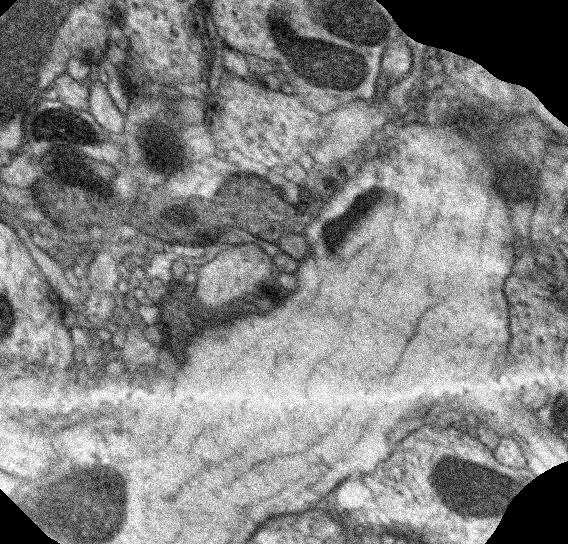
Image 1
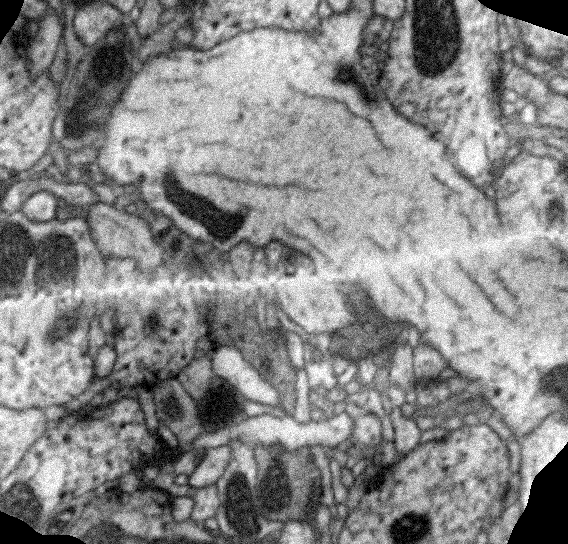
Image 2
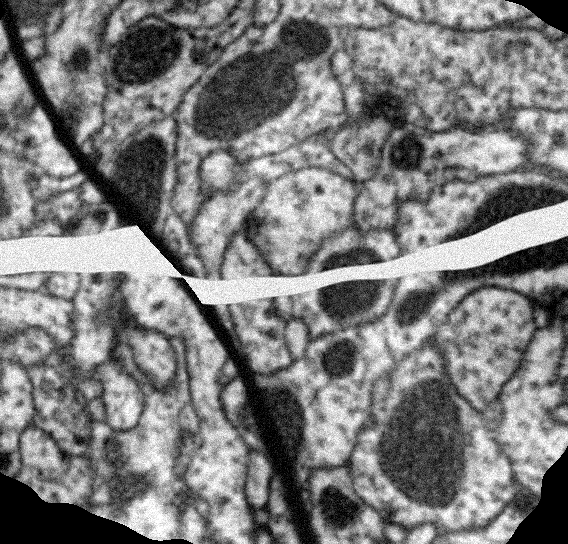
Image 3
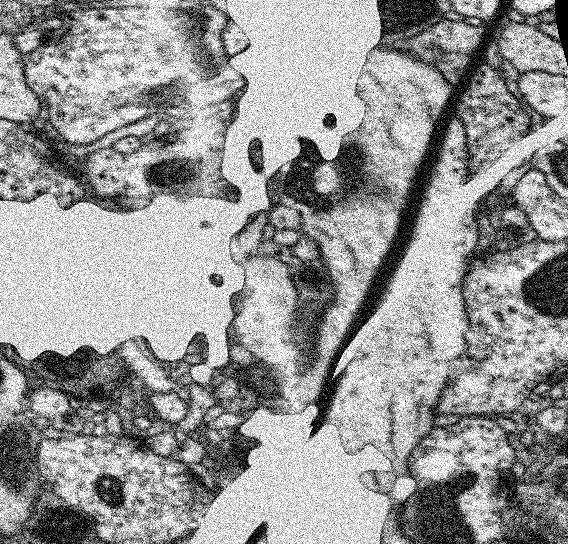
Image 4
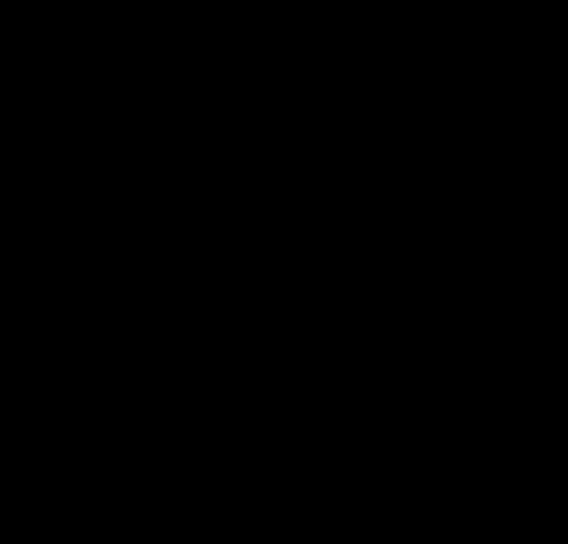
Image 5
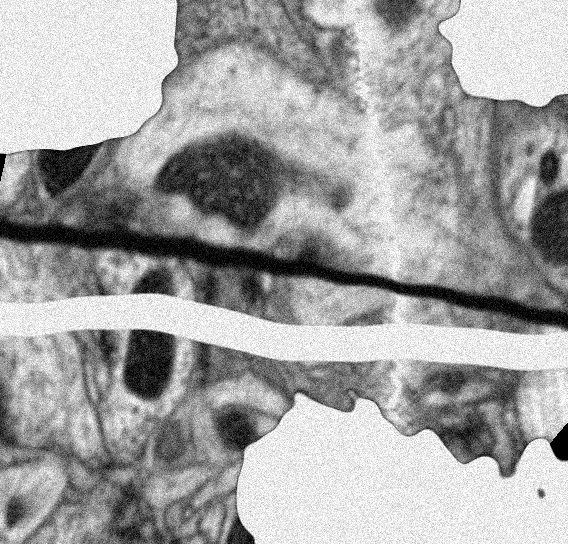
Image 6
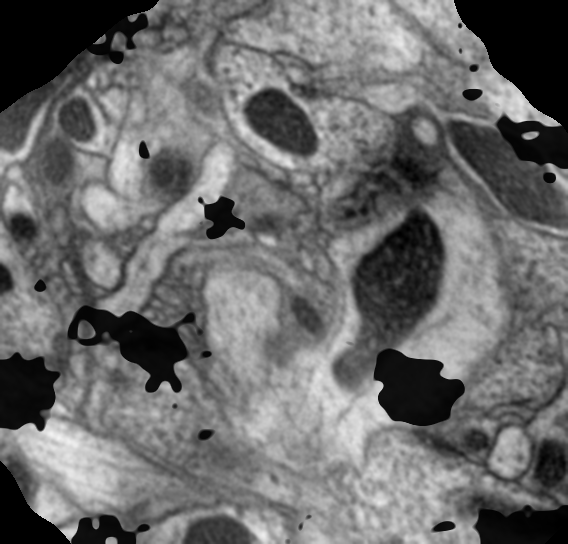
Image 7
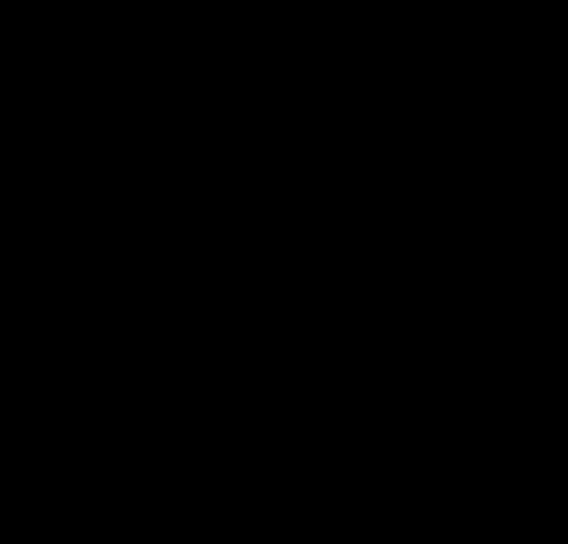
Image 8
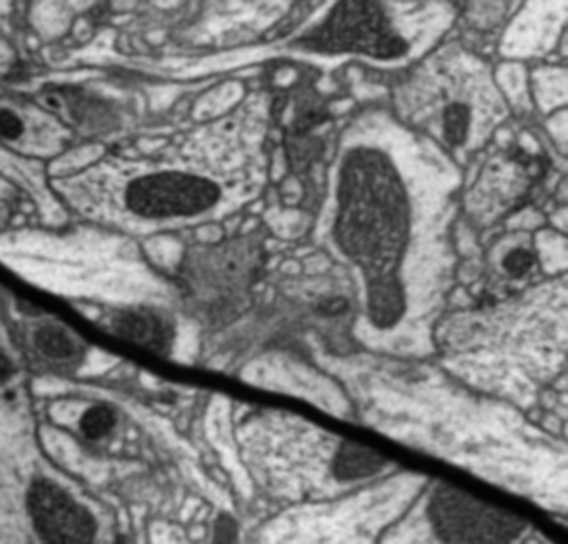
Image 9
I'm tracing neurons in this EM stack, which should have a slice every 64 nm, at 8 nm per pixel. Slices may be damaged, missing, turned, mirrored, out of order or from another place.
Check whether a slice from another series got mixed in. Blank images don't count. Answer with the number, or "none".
3

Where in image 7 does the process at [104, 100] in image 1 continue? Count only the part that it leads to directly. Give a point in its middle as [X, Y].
[125, 160]

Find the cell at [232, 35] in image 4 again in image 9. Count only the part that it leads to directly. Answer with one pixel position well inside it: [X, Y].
[221, 98]

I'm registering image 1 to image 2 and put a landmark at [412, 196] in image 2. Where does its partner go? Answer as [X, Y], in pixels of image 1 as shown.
[324, 434]

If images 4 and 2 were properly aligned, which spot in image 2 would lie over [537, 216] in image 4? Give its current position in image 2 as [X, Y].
[376, 11]

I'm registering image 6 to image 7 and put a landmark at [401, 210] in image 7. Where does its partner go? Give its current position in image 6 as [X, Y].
[167, 201]

